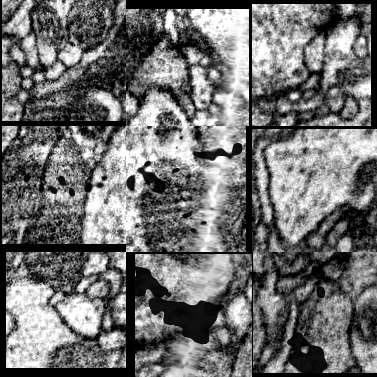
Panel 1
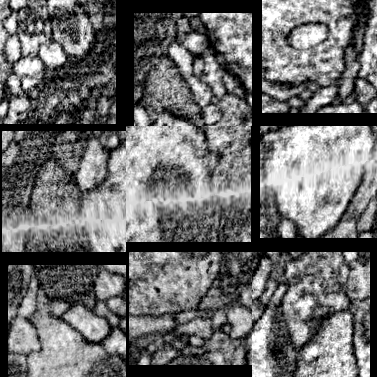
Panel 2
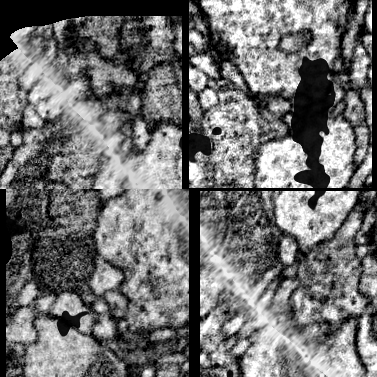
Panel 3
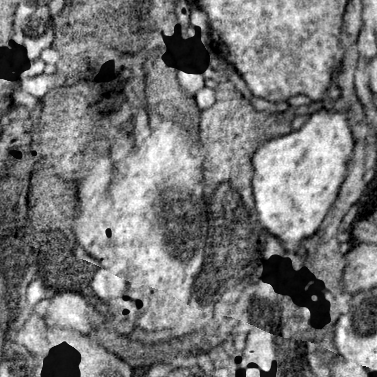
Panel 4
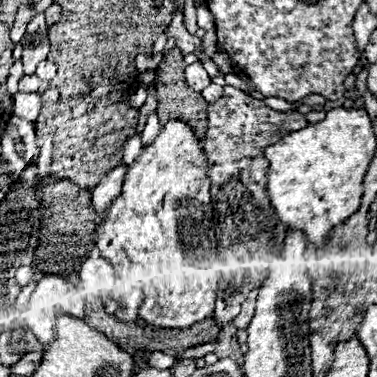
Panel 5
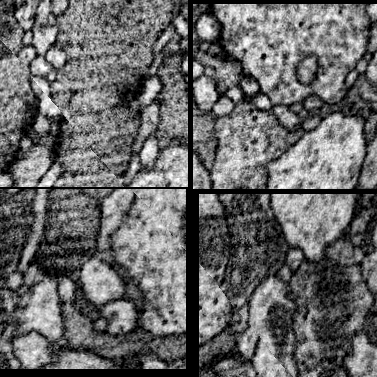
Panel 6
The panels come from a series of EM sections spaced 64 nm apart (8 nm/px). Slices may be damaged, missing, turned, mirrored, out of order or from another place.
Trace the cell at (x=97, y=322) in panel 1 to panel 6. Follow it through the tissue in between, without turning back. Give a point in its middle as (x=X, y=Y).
(x=42, y=315)

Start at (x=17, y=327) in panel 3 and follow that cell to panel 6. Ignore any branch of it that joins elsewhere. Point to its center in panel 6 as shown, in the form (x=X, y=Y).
(x=34, y=351)

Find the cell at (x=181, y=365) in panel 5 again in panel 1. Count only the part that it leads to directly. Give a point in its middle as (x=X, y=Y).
(x=148, y=373)

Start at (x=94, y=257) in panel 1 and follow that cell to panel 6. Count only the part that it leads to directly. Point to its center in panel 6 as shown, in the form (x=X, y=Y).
(x=100, y=283)

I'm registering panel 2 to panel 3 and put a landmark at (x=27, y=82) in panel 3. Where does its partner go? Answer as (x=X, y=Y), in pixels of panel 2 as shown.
(x=13, y=57)

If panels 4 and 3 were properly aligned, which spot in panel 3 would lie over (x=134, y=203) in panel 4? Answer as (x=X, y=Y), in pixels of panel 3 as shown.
(x=158, y=211)

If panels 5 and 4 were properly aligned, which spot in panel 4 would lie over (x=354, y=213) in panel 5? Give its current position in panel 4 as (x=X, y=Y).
(x=327, y=226)

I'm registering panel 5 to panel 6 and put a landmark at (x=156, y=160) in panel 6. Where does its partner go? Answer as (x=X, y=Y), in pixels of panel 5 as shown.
(x=156, y=151)

